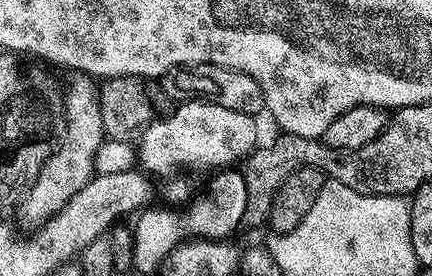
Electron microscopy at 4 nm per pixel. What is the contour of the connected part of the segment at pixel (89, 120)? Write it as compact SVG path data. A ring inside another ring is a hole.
M84 72L68 75L67 88L63 92L63 113L67 119L67 132L63 135L61 147L45 162L35 179L30 192L25 197L27 216L31 220L46 222L58 215L67 203L79 193L96 175L95 155L105 139L101 106L99 105L99 89L96 81Z

